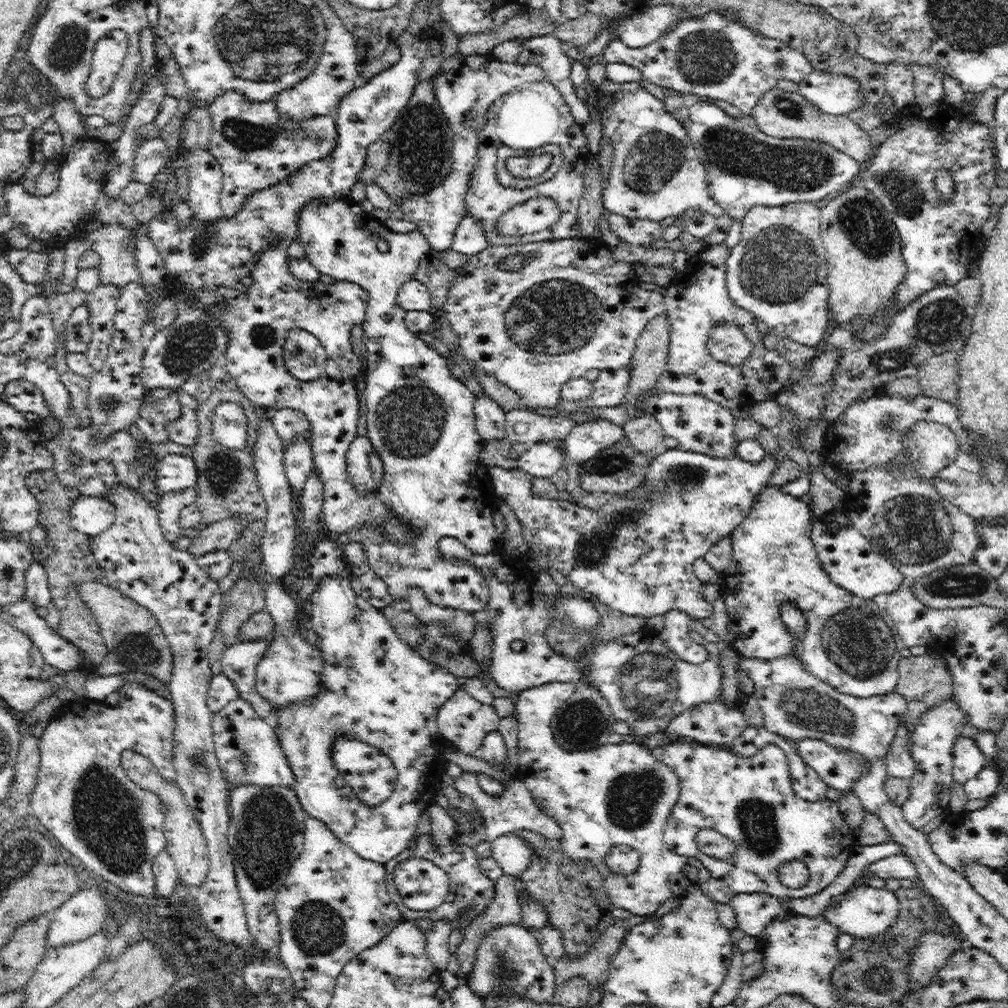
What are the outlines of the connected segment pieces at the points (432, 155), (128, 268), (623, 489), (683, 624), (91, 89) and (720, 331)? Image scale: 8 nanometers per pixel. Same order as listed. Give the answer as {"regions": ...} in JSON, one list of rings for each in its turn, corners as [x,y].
{"regions":[[[[433,77],[423,80],[416,85],[410,102],[392,128],[381,136],[381,140],[389,144],[389,157],[386,168],[383,168],[380,176],[376,176],[375,183],[398,206],[410,196],[434,190],[451,170],[453,139],[451,126],[436,101]]],[[[104,224],[92,232],[81,231],[77,238],[83,238],[93,251],[99,254],[100,284],[111,284],[122,288],[129,282],[140,280],[140,271],[132,245],[134,231],[121,224]]],[[[622,438],[617,444],[606,448],[591,460],[584,462],[584,465],[579,466],[581,487],[586,493],[602,496],[605,494],[622,496],[630,493],[644,482],[652,460],[646,453],[637,452],[628,438]]],[[[668,610],[665,623],[660,635],[666,646],[682,660],[689,663],[700,664],[708,658],[710,653],[706,648],[696,647],[690,638],[690,616],[680,610]]],[[[119,30],[110,31],[98,40],[84,84],[88,96],[100,99],[112,89],[112,82],[126,58],[128,45],[127,35]]],[[[721,322],[710,331],[708,350],[714,359],[731,365],[743,365],[754,344],[734,322]]]]}

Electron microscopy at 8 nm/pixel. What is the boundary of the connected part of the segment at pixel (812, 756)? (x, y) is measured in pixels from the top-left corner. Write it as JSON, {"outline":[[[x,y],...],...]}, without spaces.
{"outline":[[[800,740],[796,752],[828,786],[839,791],[851,791],[866,772],[866,759],[860,753],[844,751],[822,740]]]}

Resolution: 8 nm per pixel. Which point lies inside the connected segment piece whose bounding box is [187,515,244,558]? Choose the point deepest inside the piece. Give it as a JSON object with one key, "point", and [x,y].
{"point":[219,535]}

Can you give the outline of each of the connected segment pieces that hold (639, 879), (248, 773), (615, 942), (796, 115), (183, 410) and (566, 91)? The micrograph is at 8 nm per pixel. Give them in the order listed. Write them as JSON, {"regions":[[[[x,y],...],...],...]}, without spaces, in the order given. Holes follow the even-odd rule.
{"regions":[[[[554,681],[518,694],[517,719],[507,717],[500,720],[497,728],[506,745],[505,764],[524,782],[540,810],[560,825],[563,831],[560,845],[566,855],[574,861],[590,861],[600,871],[613,909],[629,911],[641,917],[651,915],[669,898],[680,897],[688,890],[688,886],[698,884],[698,872],[703,866],[702,861],[696,857],[680,856],[668,850],[663,841],[665,824],[672,814],[674,804],[680,798],[680,777],[664,764],[664,761],[652,756],[650,749],[638,744],[606,743],[588,751],[564,750],[554,740],[551,719],[575,690],[576,685],[572,681]],[[622,844],[635,850],[640,859],[639,867],[630,873],[628,878],[612,871],[612,868],[606,865],[606,856],[611,848]]],[[[238,696],[213,716],[215,753],[227,782],[235,785],[284,786],[294,788],[295,776],[277,739],[277,731],[258,716],[248,700]]],[[[615,923],[602,934],[592,949],[582,957],[560,957],[553,966],[556,987],[573,977],[581,977],[591,989],[603,989],[609,978],[609,968],[618,950],[622,947],[629,930]]],[[[772,88],[758,100],[758,104],[752,109],[751,115],[760,130],[768,136],[779,139],[799,138],[824,142],[840,151],[844,151],[859,163],[872,157],[876,150],[870,143],[868,131],[860,128],[856,121],[846,115],[826,114],[798,92],[784,92],[780,88]]],[[[182,389],[177,392],[180,401],[180,415],[168,422],[167,433],[169,440],[179,445],[194,448],[199,433],[196,410],[199,402]]],[[[553,35],[536,36],[524,40],[522,52],[518,56],[518,63],[532,63],[542,67],[546,72],[546,78],[556,86],[568,107],[571,108],[575,121],[586,125],[590,121],[588,107],[575,93],[570,71],[573,60],[562,51],[562,41]]]]}

